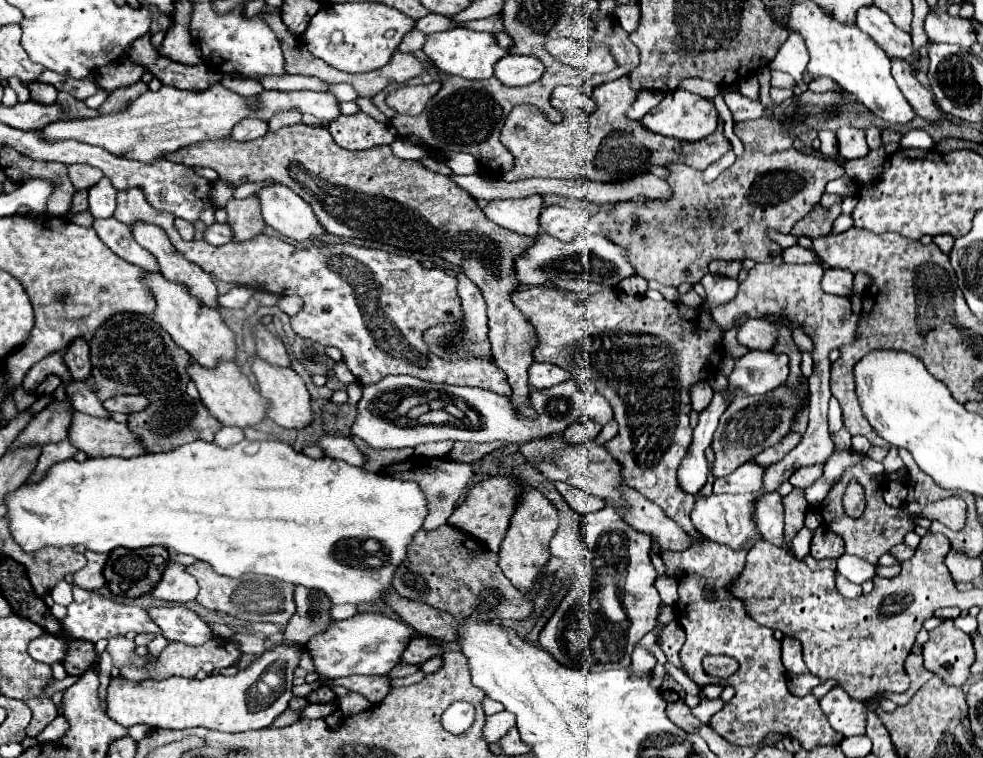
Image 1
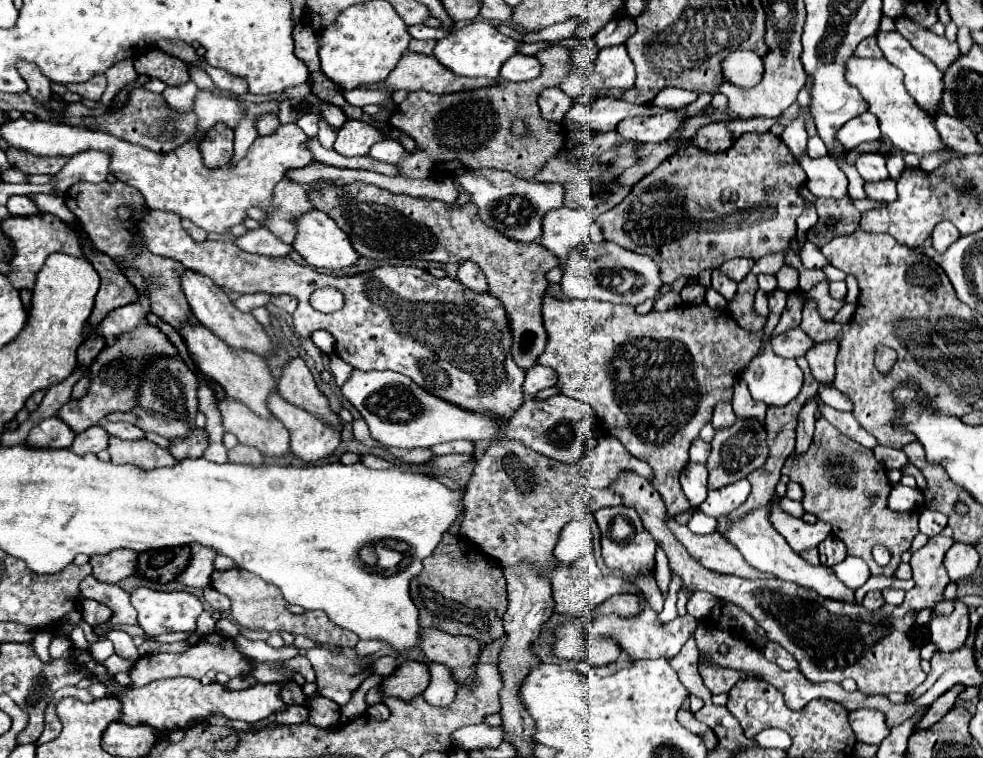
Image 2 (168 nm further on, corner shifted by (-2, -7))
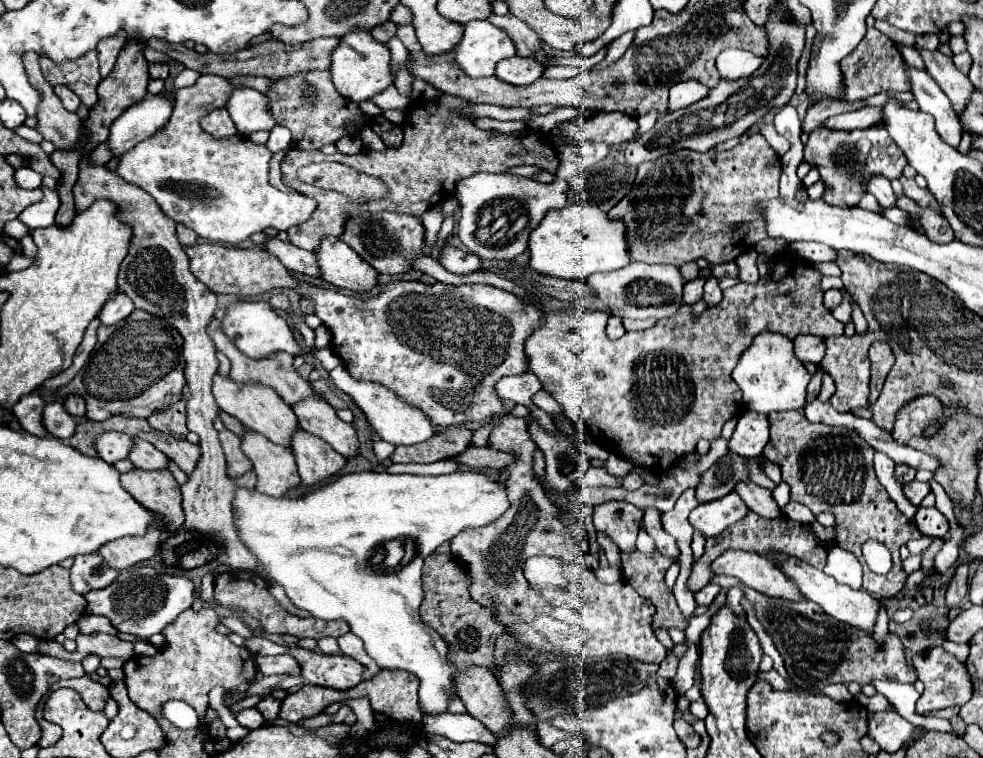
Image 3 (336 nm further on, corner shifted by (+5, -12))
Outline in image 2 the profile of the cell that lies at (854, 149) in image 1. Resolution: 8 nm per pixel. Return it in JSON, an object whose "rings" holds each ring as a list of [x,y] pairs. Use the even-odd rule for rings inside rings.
{"rings":[[[860,153],[856,155],[854,167],[866,181],[882,181],[890,177],[886,171],[886,161],[882,153]]]}

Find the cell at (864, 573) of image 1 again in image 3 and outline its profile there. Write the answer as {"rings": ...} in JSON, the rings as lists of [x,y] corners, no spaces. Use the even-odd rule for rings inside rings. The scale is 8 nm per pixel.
{"rings":[[[833,546],[829,550],[829,558],[827,558],[827,564],[825,564],[823,572],[827,576],[833,576],[839,584],[851,586],[853,590],[861,588],[863,570],[861,570],[859,560],[851,552],[847,552],[847,550],[839,548],[839,546]]]}

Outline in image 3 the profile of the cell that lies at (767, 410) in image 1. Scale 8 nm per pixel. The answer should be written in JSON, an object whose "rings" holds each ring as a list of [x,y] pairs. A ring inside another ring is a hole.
{"rings":[[[727,452],[717,464],[713,464],[701,478],[699,486],[697,486],[697,500],[703,502],[711,502],[717,498],[727,496],[729,492],[733,492],[735,484],[747,478],[747,468],[745,468],[745,458]]]}

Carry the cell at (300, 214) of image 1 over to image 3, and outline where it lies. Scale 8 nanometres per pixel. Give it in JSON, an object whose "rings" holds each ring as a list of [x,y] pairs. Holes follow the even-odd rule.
{"rings":[[[325,238],[315,254],[317,254],[317,262],[321,266],[321,278],[325,282],[333,284],[335,288],[367,294],[367,292],[375,290],[375,286],[379,284],[379,272],[373,270],[373,266],[369,266],[365,260],[361,260],[341,238]]]}

